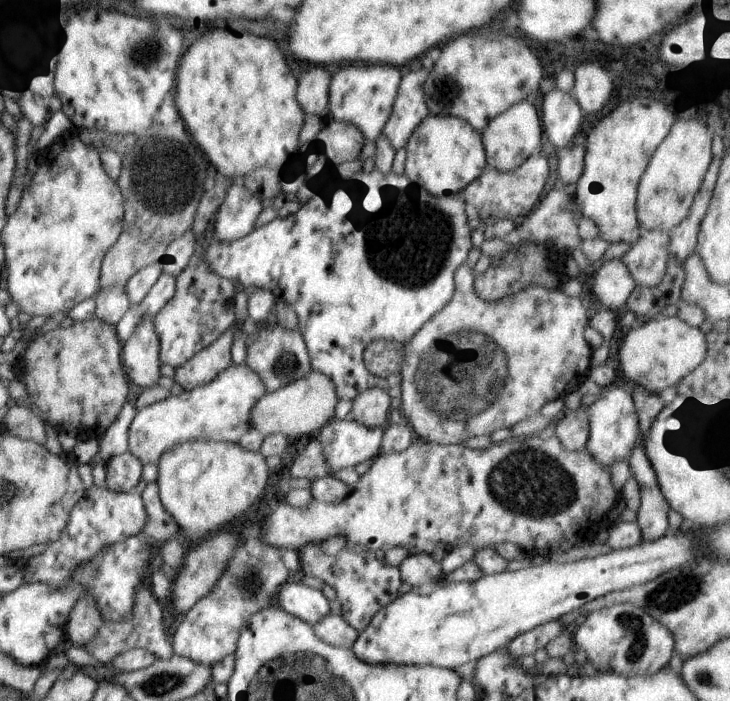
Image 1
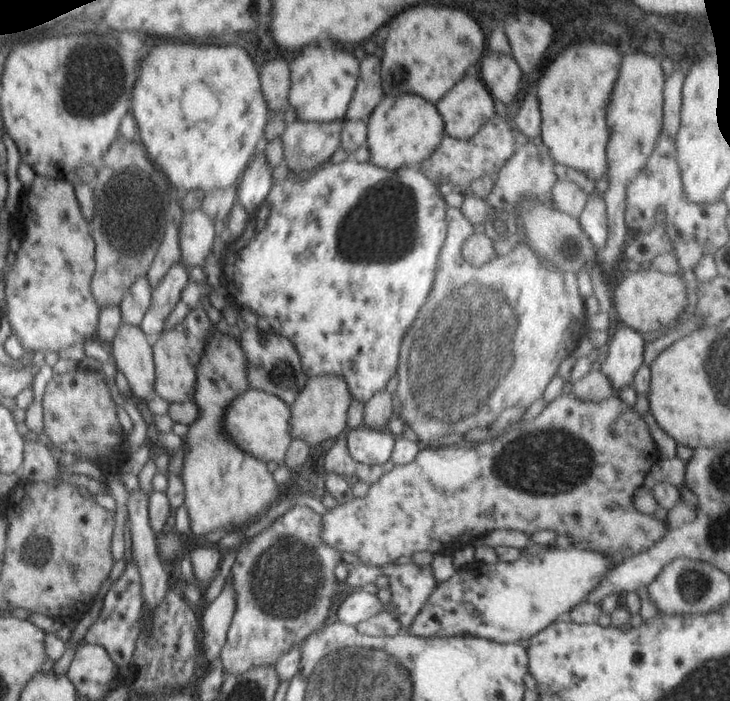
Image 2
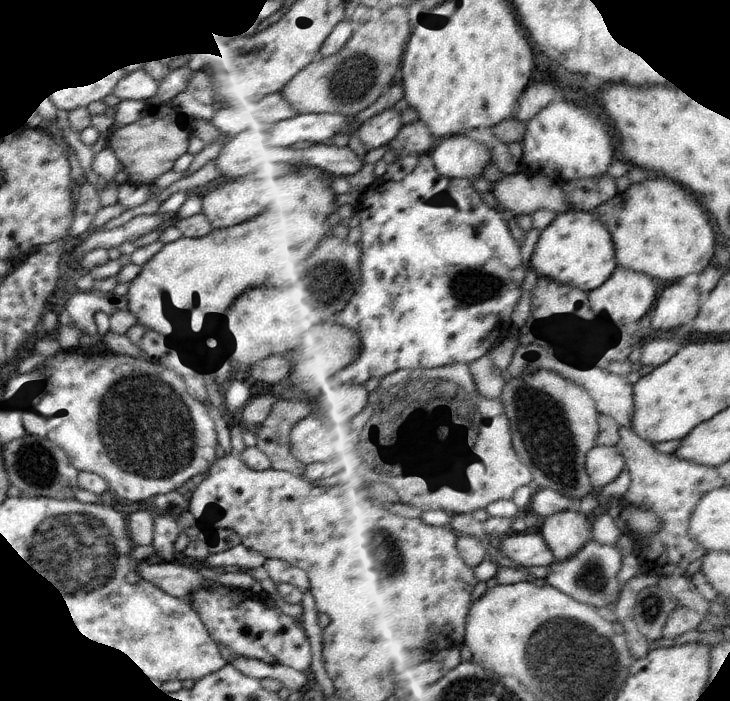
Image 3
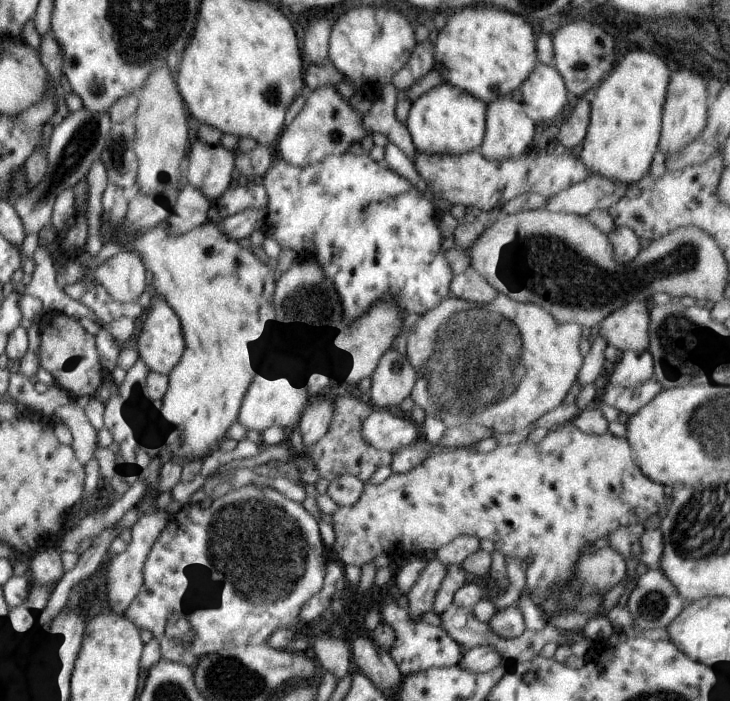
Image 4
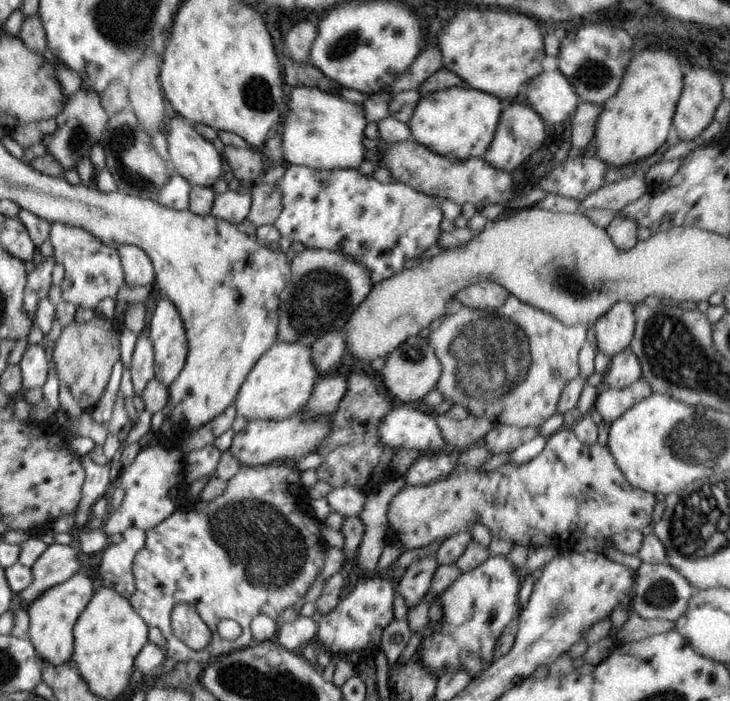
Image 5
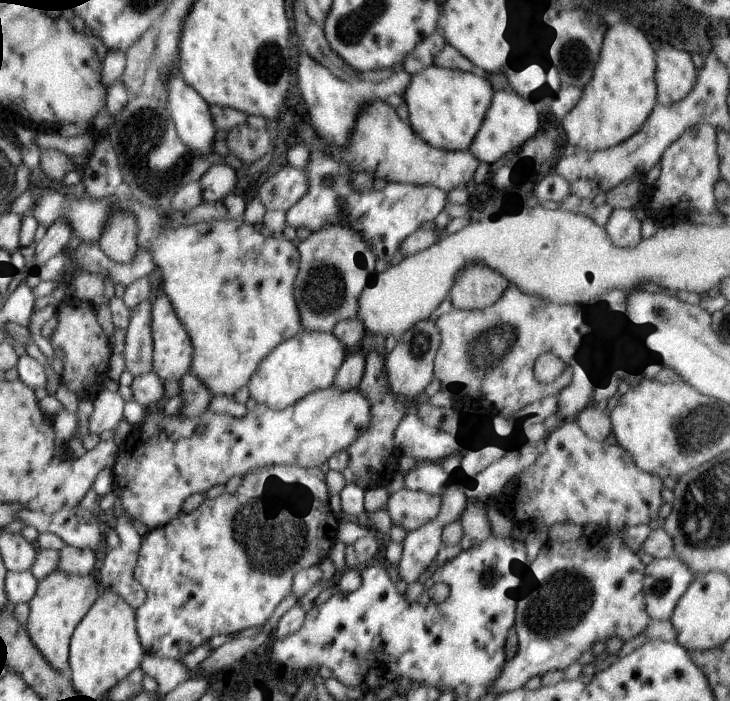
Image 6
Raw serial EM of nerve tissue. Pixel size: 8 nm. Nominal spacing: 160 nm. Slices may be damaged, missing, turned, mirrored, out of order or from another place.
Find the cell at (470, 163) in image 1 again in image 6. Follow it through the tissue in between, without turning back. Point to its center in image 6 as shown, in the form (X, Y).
(447, 106)

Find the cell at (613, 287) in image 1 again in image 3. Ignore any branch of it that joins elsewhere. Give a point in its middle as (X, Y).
(604, 464)

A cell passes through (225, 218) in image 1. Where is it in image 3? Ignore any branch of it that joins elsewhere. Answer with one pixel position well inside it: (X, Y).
(380, 129)

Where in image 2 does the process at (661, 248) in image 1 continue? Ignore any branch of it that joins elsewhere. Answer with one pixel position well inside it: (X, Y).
(695, 231)

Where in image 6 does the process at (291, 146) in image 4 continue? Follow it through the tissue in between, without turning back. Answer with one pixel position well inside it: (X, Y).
(333, 106)

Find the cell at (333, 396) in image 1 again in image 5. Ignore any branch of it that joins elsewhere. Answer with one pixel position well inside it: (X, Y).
(559, 262)

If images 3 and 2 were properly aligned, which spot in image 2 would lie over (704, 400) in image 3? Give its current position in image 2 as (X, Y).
(593, 89)

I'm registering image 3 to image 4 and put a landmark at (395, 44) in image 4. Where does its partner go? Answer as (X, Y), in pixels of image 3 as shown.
(604, 151)

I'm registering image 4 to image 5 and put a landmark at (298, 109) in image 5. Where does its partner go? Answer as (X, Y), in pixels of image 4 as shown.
(311, 94)

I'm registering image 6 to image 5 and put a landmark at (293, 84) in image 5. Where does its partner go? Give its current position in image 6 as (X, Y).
(308, 67)

